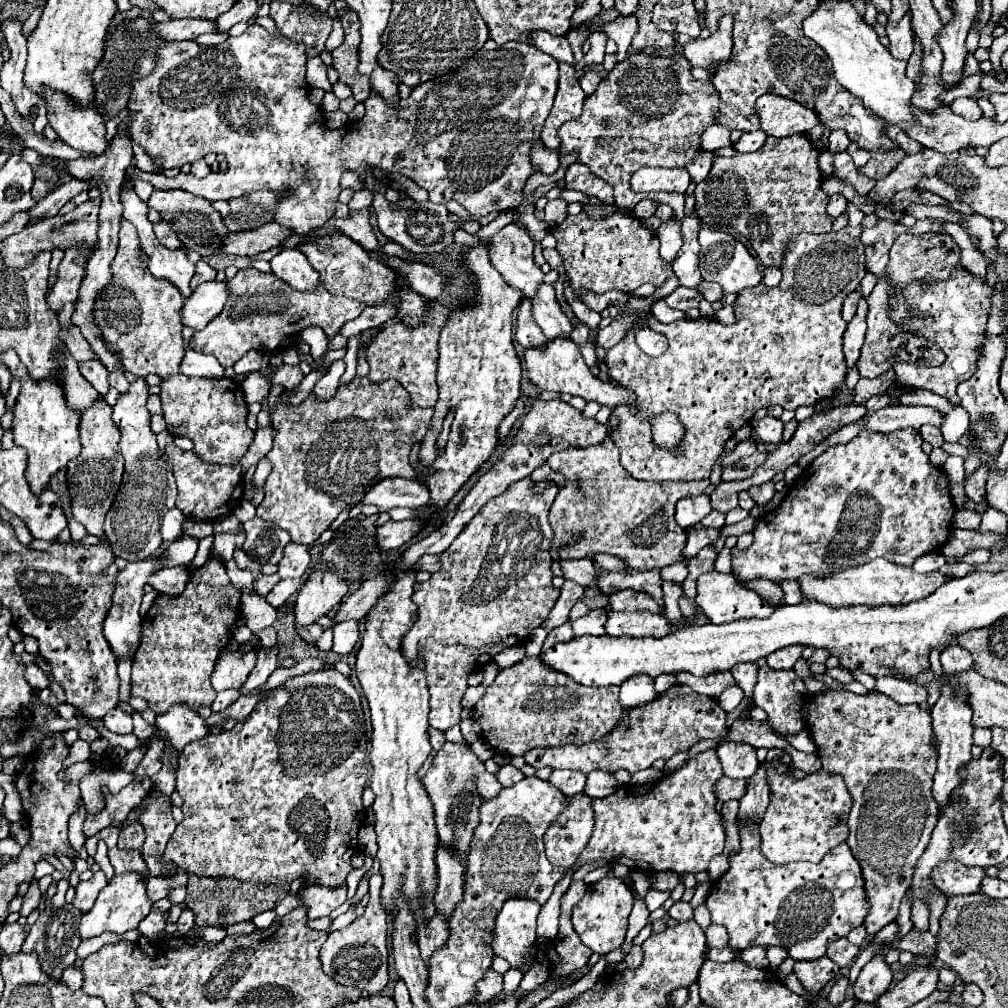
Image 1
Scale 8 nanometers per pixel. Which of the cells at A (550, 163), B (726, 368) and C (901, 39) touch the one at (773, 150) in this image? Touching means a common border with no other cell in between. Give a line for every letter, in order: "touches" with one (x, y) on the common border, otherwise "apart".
A: apart
B: touches (799, 233)
C: apart

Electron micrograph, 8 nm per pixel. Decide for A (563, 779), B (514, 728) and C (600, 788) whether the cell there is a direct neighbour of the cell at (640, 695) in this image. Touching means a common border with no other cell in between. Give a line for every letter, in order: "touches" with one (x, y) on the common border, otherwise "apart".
A: apart
B: touches (618, 699)
C: apart

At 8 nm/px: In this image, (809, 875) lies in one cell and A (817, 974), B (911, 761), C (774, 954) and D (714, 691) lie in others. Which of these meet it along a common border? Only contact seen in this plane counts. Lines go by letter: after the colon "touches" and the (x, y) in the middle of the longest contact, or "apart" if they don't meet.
A: touches (811, 959)
B: touches (862, 879)
C: touches (780, 947)
D: apart

